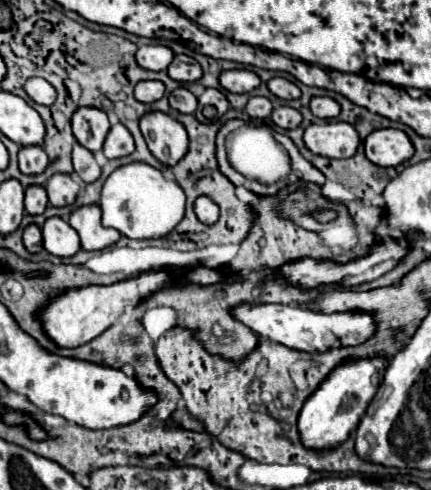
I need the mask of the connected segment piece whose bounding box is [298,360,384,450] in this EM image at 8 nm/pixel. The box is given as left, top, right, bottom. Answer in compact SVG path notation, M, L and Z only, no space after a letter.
M382 360L344 362L328 376L328 380L302 406L302 412L298 418L298 430L304 446L314 450L334 448L350 436L350 432L358 426L362 414L366 412L366 406L376 394L372 376L378 372L378 368L384 368Z

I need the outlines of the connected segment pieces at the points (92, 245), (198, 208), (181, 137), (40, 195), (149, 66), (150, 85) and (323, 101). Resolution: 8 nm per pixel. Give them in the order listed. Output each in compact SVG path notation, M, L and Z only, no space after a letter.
M82 206L70 214L70 226L78 232L84 250L104 250L120 240L120 232L104 228L98 206Z
M200 196L200 198L196 200L194 212L196 212L198 220L204 222L206 226L216 224L216 222L218 222L218 216L220 216L220 214L218 214L218 206L216 206L210 198L206 198L206 196Z
M150 112L140 120L140 130L154 158L164 166L176 166L188 154L188 134L170 114Z
M30 186L26 190L26 200L24 200L24 208L30 216L38 216L46 210L46 204L48 204L48 196L46 196L46 190L42 186Z
M140 46L136 52L136 62L138 66L146 70L166 70L174 58L174 52L166 46Z
M146 80L146 82L138 82L134 96L138 102L144 104L152 104L156 100L160 100L164 96L164 84L158 80Z
M320 96L320 98L312 98L310 102L310 108L312 108L312 114L318 116L318 118L324 118L324 120L332 120L340 114L340 106L336 100L328 98L328 96Z

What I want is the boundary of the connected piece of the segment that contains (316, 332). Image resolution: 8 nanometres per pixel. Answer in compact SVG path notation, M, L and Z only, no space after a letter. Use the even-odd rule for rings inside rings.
M242 304L242 306L234 308L234 316L238 320L242 320L248 328L252 328L256 334L260 334L262 338L280 342L292 350L300 350L300 352L308 352L308 354L324 354L324 352L340 348L340 346L342 348L358 346L376 334L376 320L372 318L372 314L360 314L360 310L324 314L324 312L304 310L296 304L290 304L290 306L284 306L284 304L256 304L256 306Z

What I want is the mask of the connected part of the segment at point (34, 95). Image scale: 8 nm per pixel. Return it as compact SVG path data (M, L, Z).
M30 78L26 82L24 90L36 104L42 104L42 106L52 106L56 100L54 86L50 82L46 82L44 78Z

